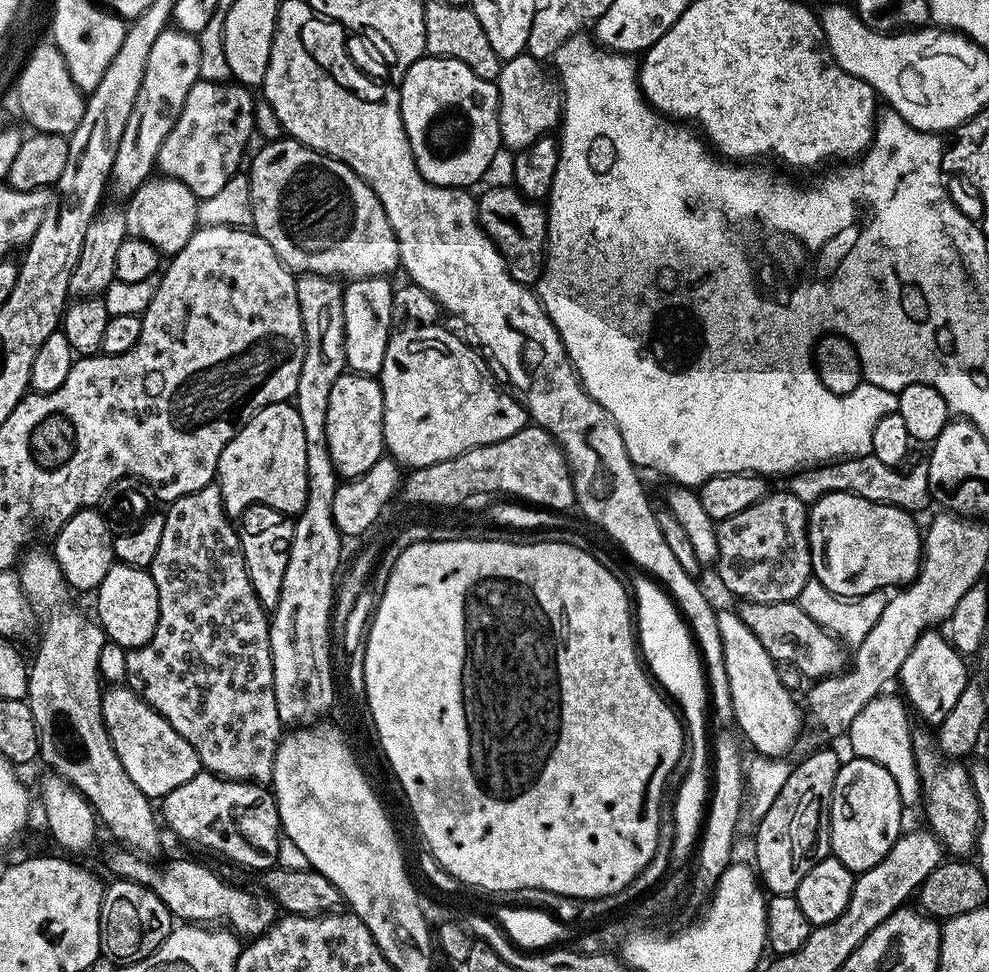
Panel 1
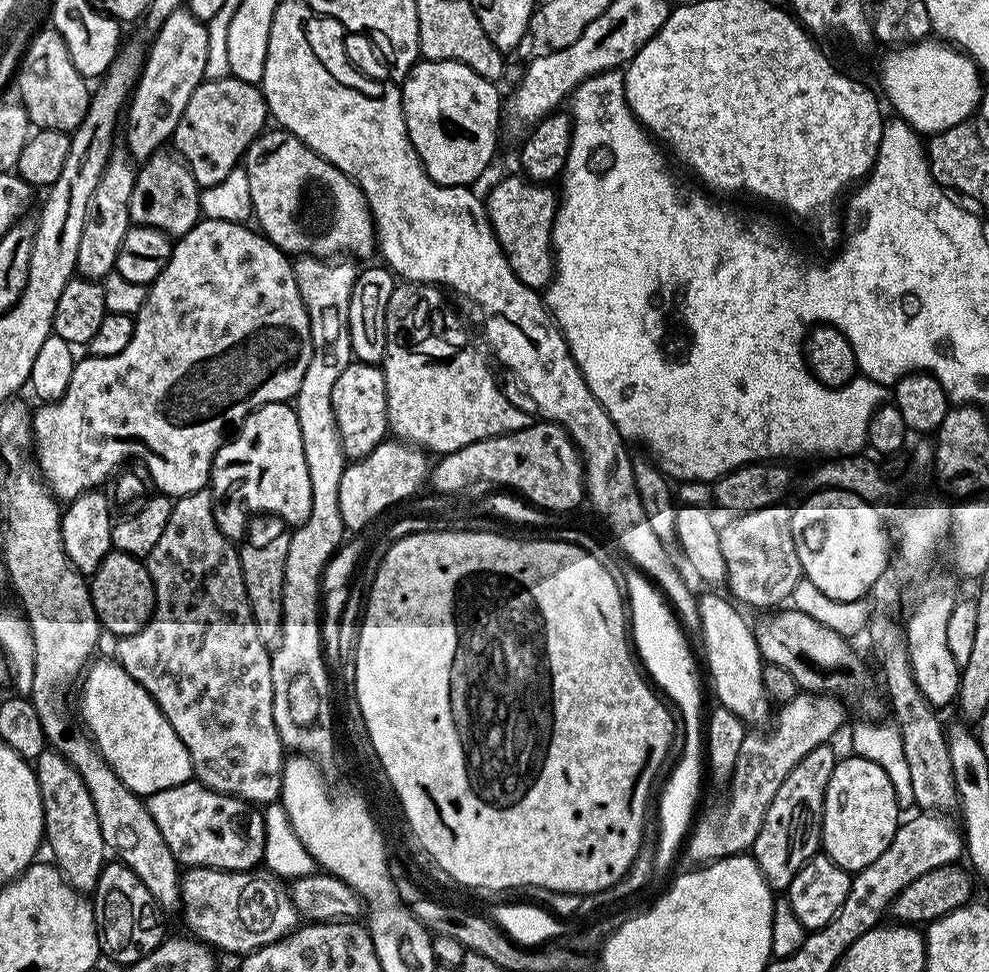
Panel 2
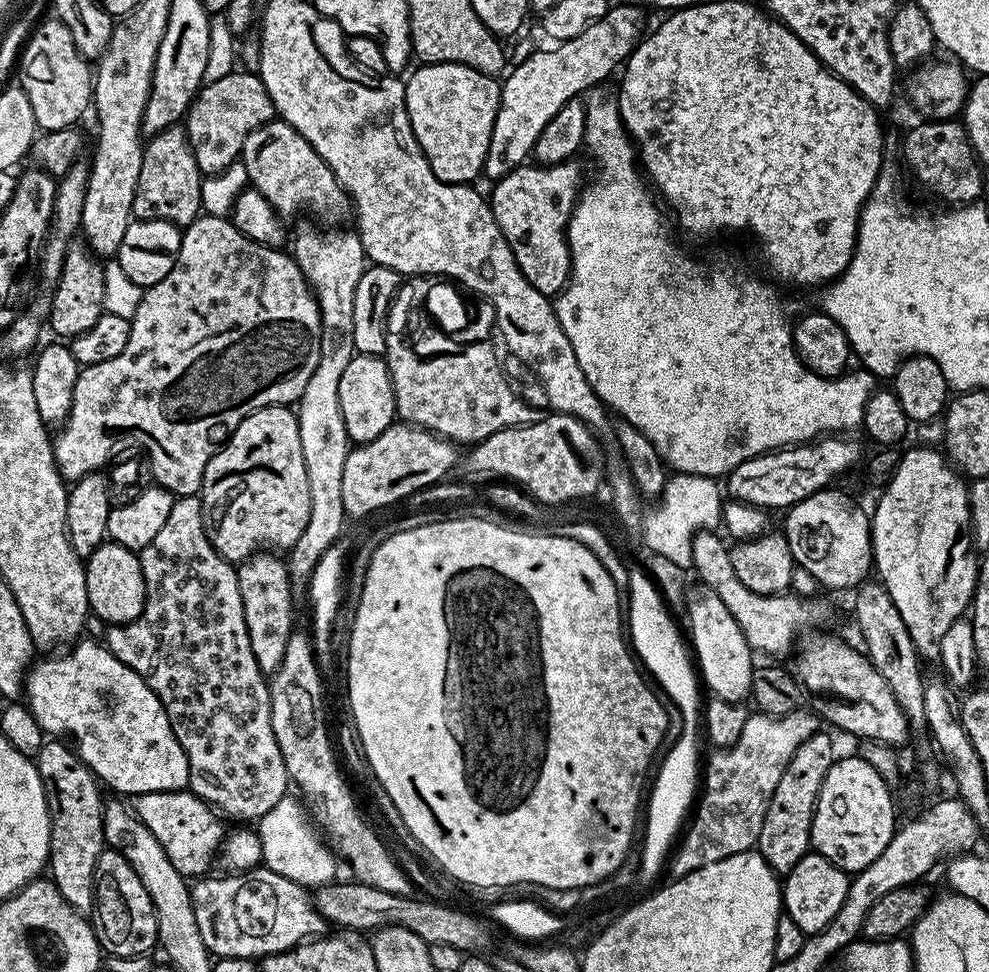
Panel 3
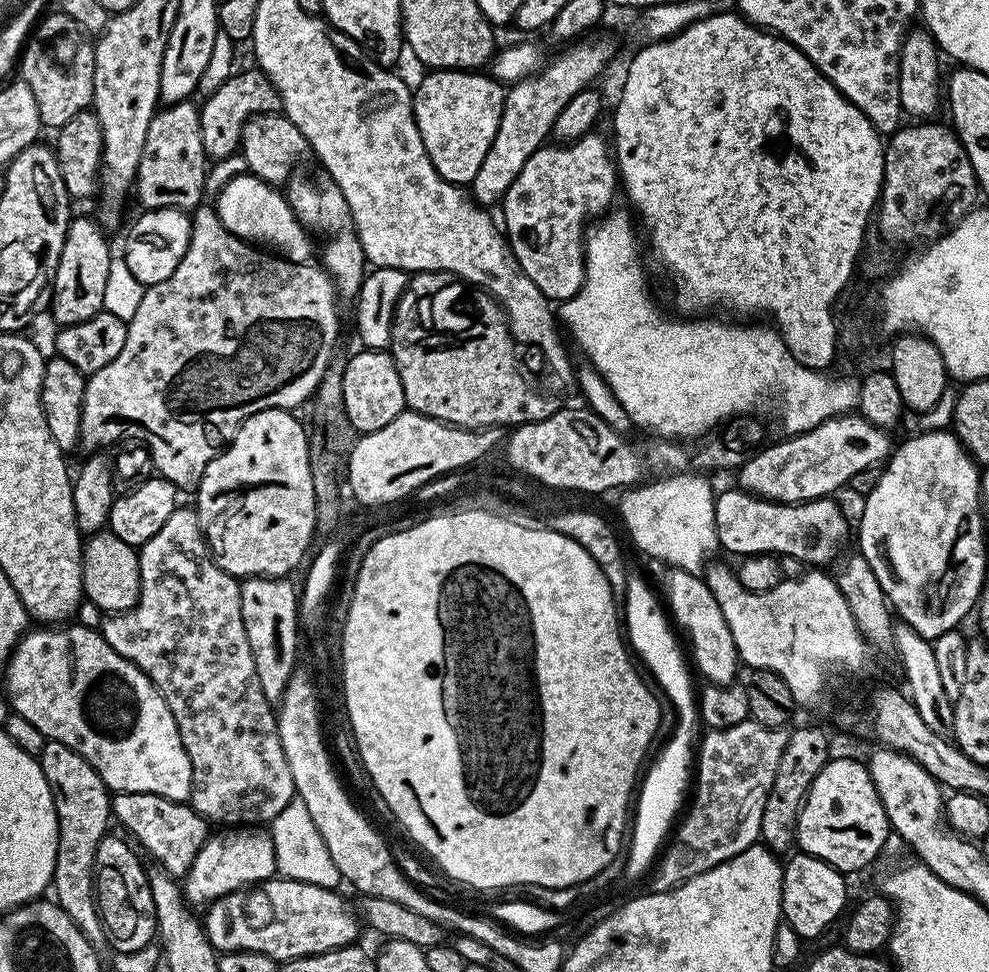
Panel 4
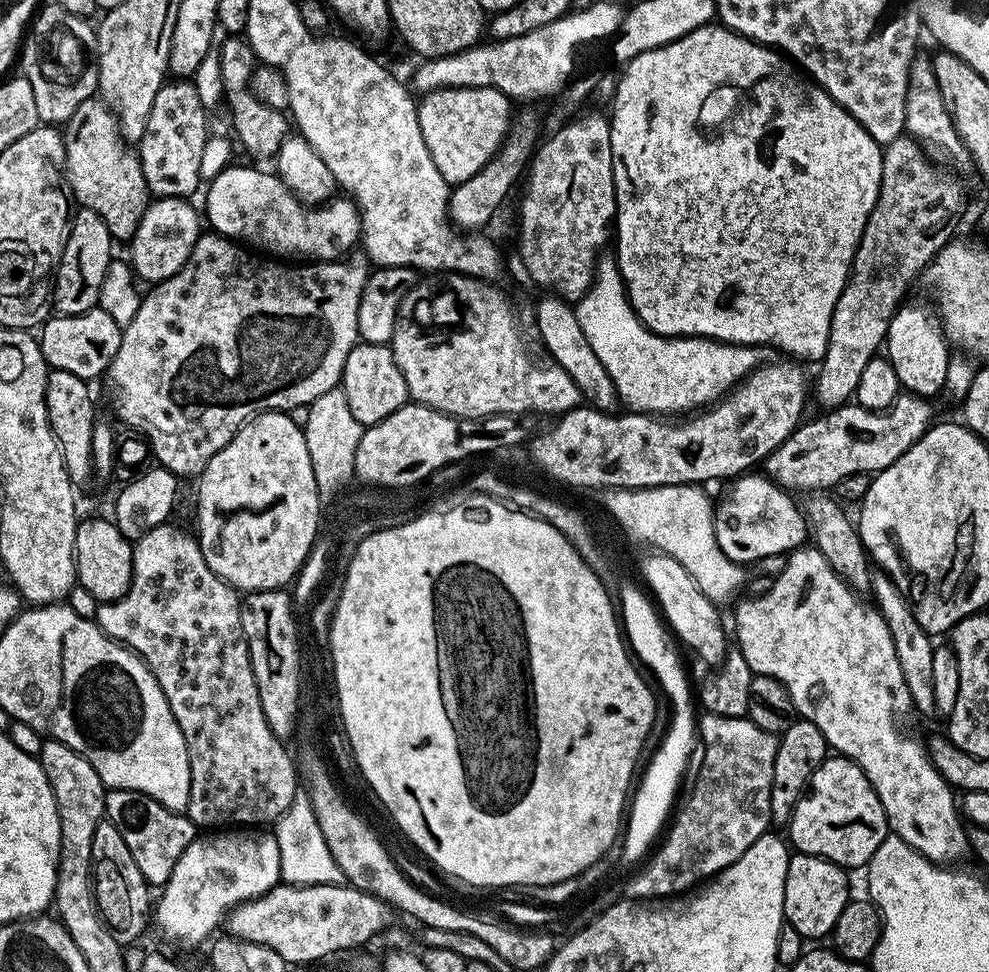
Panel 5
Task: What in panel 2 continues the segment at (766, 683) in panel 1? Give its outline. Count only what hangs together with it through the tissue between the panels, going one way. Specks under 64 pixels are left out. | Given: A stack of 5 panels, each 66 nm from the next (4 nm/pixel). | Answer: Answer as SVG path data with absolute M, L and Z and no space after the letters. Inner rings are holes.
M708 590L700 601L700 630L704 636L704 656L708 659L708 672L712 675L712 688L716 691L719 707L730 710L742 718L745 725L760 726L768 716L770 701L762 676L766 663L758 650L756 634L751 623L744 621L737 605L727 595L719 596L719 591Z

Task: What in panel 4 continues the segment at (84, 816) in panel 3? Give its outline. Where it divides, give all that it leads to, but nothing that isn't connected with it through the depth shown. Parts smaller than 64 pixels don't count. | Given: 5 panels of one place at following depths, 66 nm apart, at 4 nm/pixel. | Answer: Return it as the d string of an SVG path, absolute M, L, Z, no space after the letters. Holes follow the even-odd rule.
M56 740L45 741L42 751L39 754L40 769L43 772L43 776L46 778L47 784L52 791L52 801L54 802L54 810L56 811L56 821L58 822L58 850L56 851L56 861L54 862L54 874L52 875L52 882L50 885L51 891L56 891L54 895L55 903L60 905L62 910L66 910L66 914L70 914L70 918L78 926L78 930L82 930L82 934L89 942L92 943L92 947L100 950L105 947L106 937L104 935L104 923L100 921L100 911L96 909L96 886L94 883L94 873L96 870L96 855L98 854L98 842L102 842L102 838L109 835L110 828L108 828L108 820L110 824L110 817L112 816L112 802L110 799L110 789L105 786L101 780L101 776L97 771L82 756L79 752L70 750L64 743L58 743Z

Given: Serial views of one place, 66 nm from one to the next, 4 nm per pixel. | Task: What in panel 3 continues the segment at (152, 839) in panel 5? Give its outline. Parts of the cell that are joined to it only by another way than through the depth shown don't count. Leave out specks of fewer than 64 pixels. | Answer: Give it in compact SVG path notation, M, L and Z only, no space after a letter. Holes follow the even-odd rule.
M181 790L142 792L131 801L130 807L146 826L146 830L150 830L150 834L162 842L162 850L166 850L166 858L170 858L170 863L174 865L174 870L178 870L178 874L185 878L200 878L209 871L207 868L211 866L216 852L218 856L226 839L225 821L217 815L213 805L206 803L202 797L195 796L190 790Z

